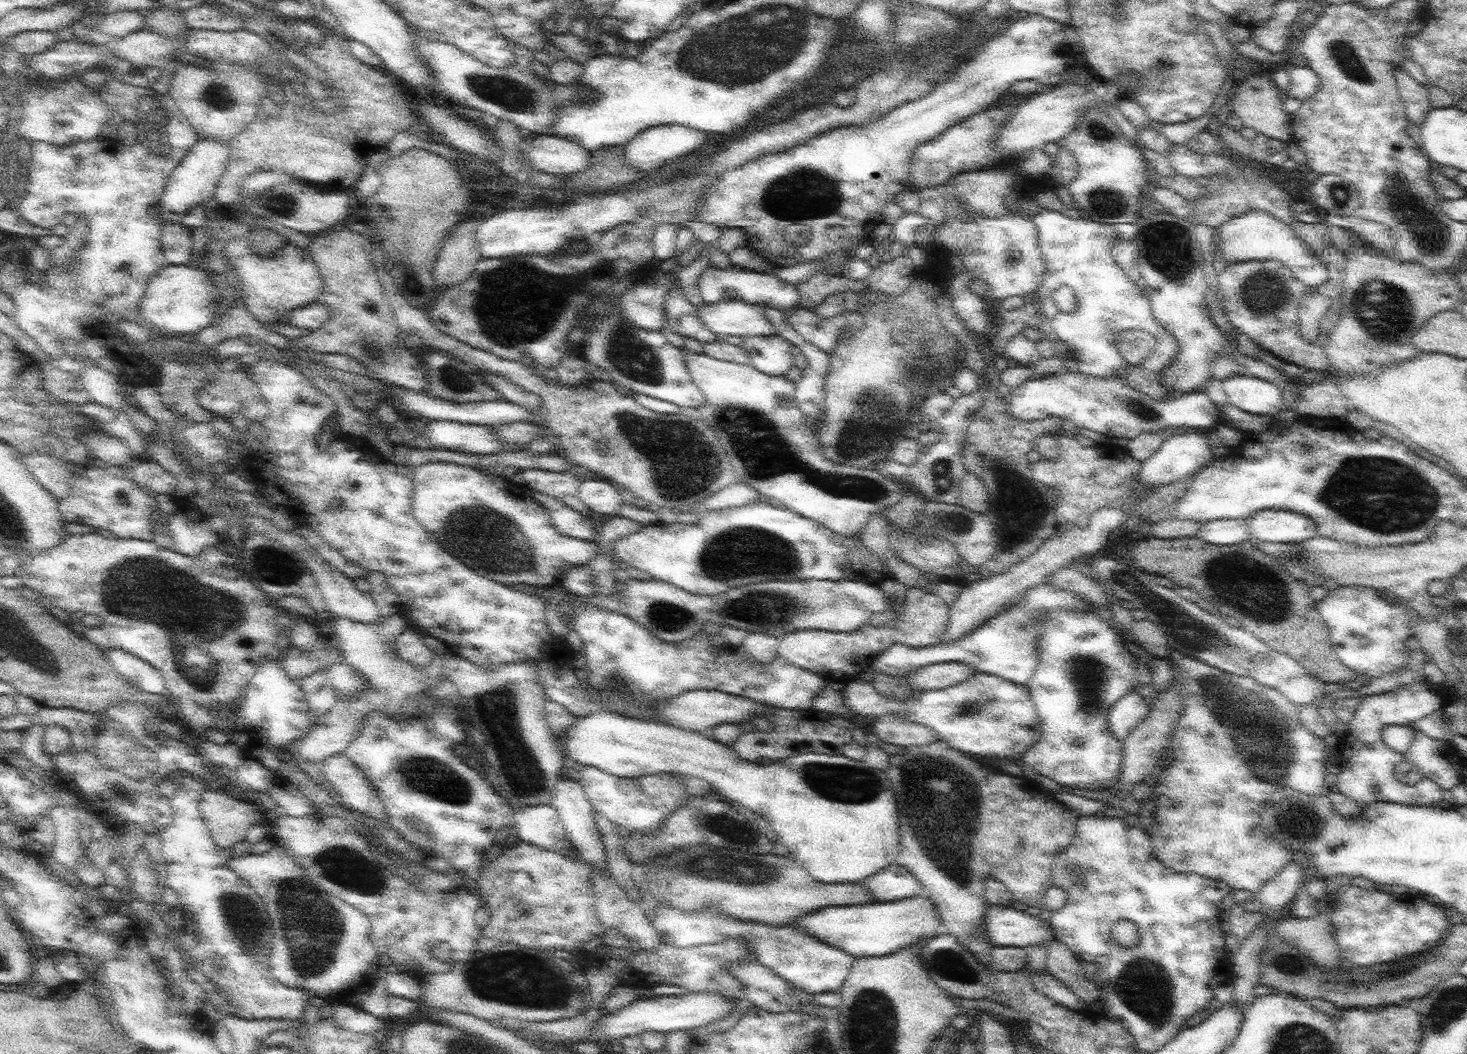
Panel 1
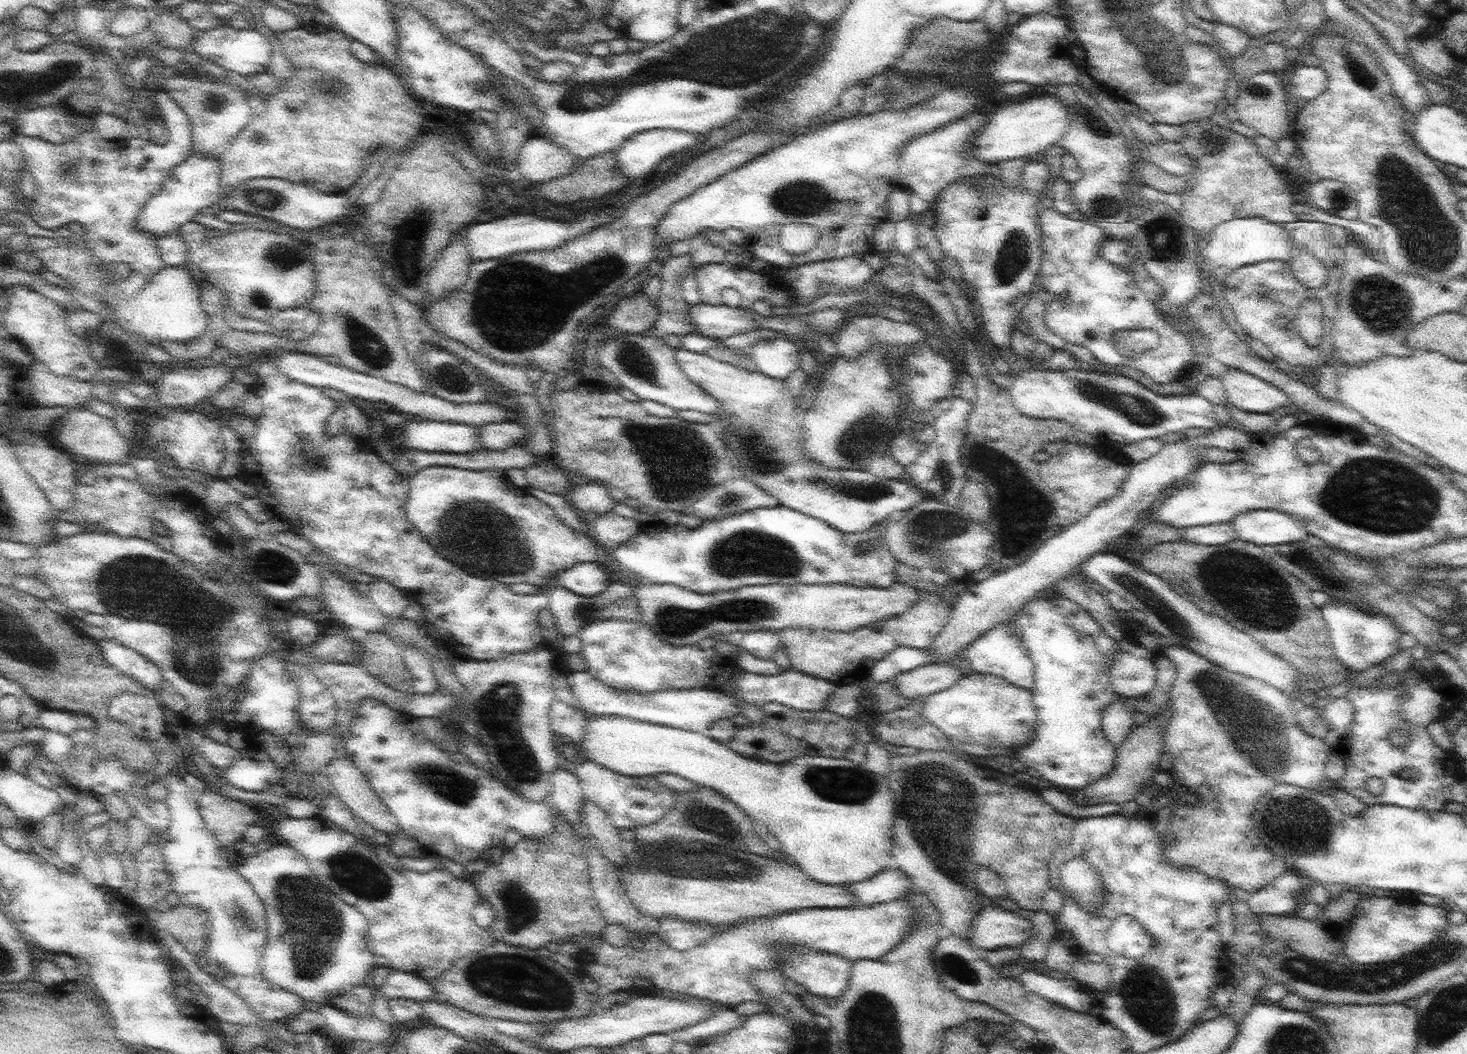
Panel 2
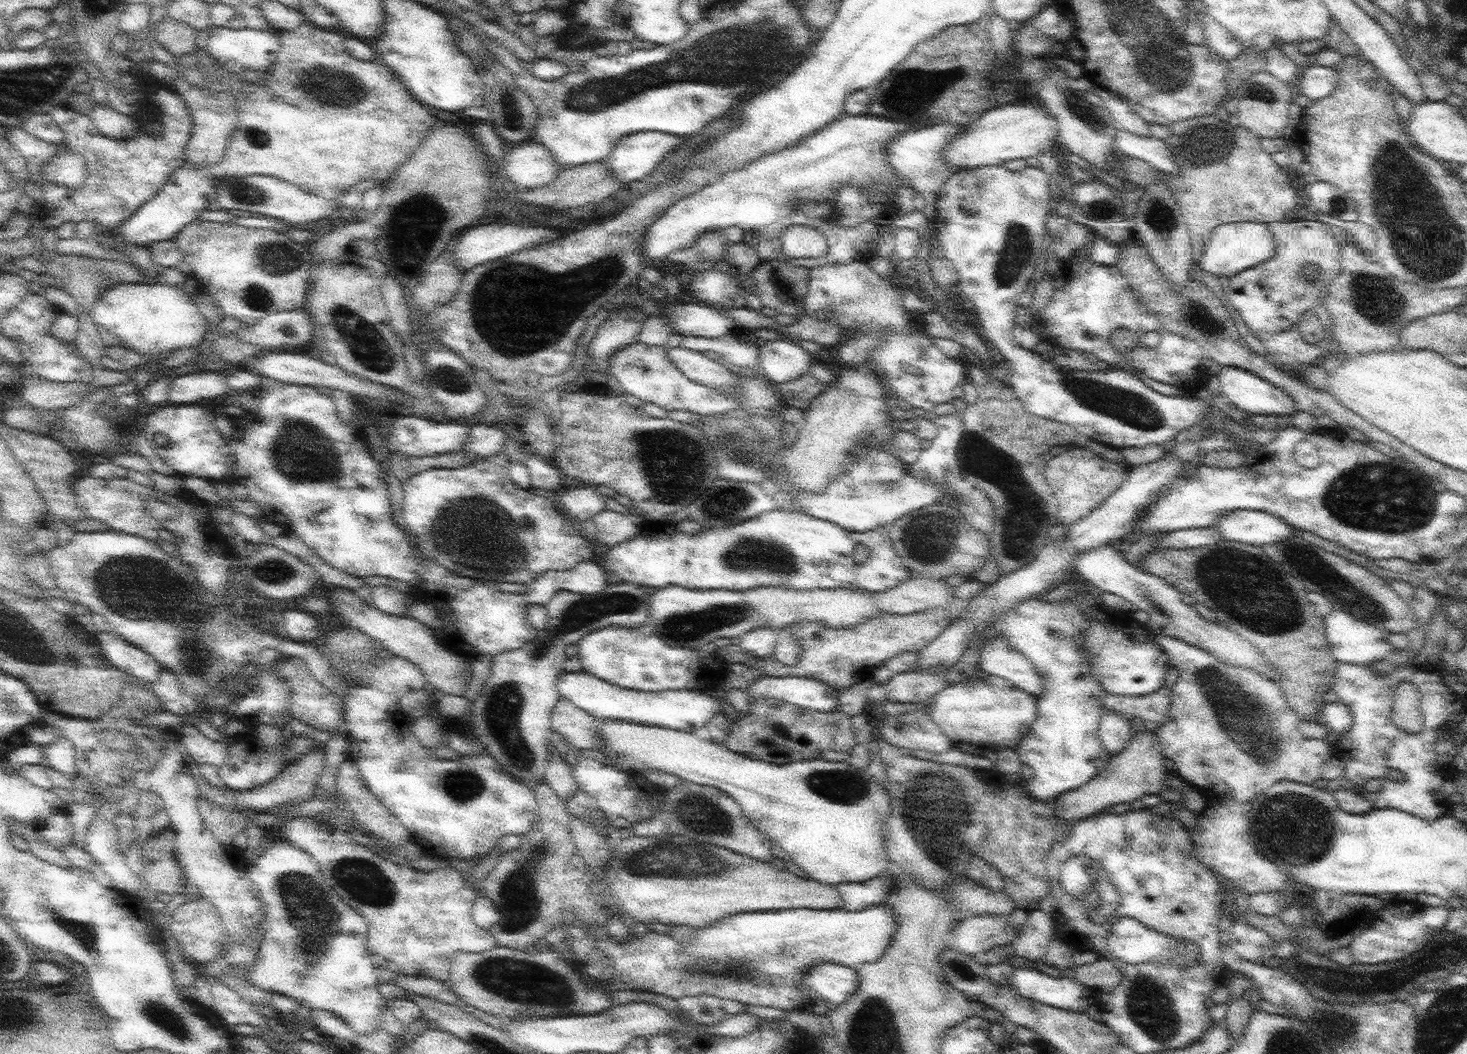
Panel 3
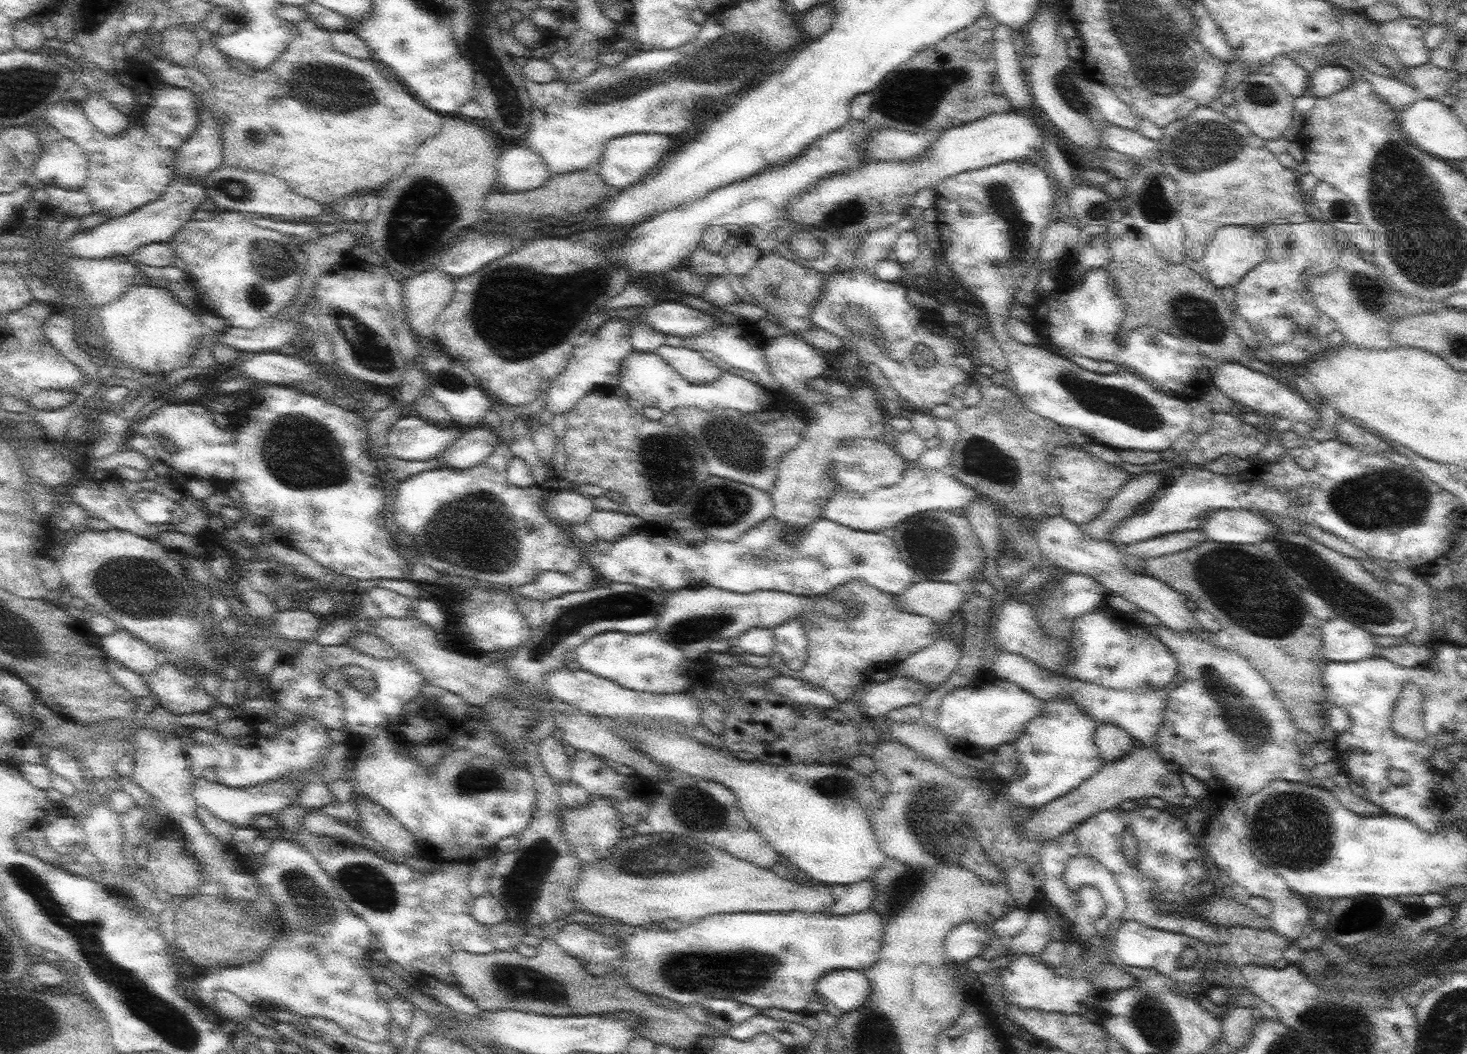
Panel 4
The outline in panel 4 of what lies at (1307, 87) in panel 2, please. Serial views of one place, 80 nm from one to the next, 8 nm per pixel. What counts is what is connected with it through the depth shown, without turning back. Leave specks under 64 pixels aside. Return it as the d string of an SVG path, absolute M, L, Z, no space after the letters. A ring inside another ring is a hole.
M1322 64L1309 78L1309 94L1318 98L1332 96L1348 86L1353 73L1340 64Z

